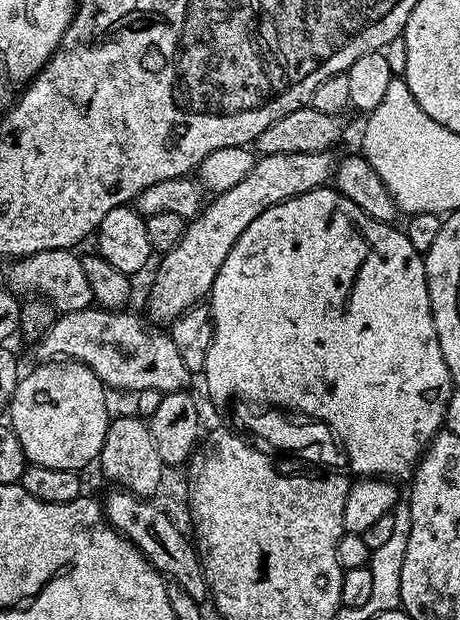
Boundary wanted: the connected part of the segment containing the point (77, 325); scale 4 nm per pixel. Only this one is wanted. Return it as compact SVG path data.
M99 306L65 312L57 315L50 330L40 337L36 352L44 356L40 358L67 358L90 366L109 389L121 388L129 394L147 388L163 393L185 391L190 373L178 346L167 331L152 332L153 325L141 316L135 316L132 310L111 312Z

